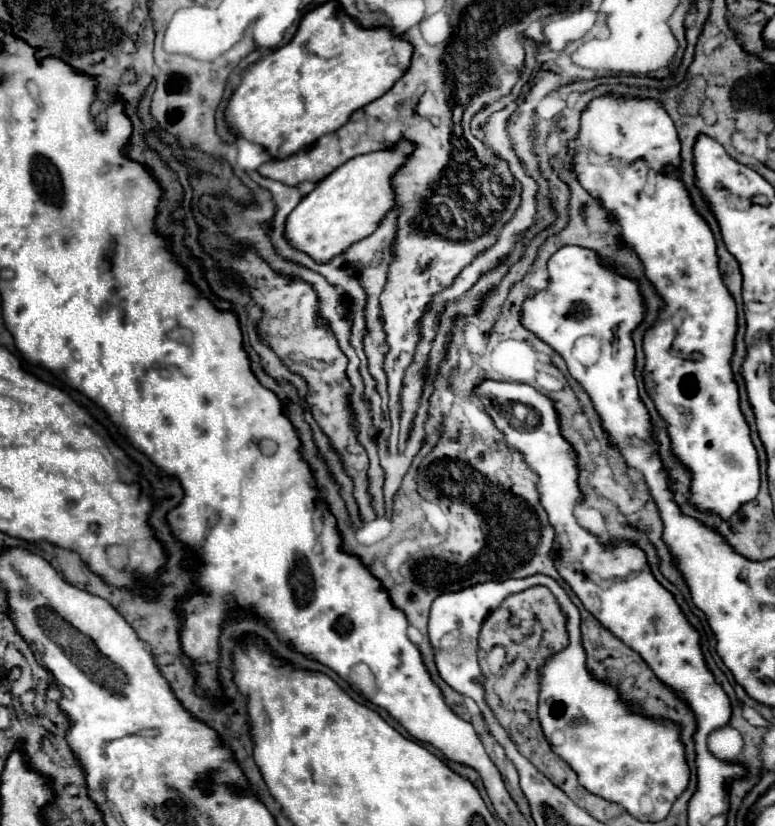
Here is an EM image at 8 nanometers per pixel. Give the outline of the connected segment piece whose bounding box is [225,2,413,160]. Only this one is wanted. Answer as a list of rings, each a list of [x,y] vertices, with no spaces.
[[[325,2],[303,16],[299,30],[289,44],[277,48],[247,70],[241,86],[231,96],[225,118],[237,136],[245,136],[247,140],[265,146],[273,158],[281,160],[311,146],[323,134],[339,130],[353,112],[387,94],[409,70],[411,56],[413,44],[403,34],[395,34],[389,26],[363,28],[349,14],[337,14],[337,2]]]

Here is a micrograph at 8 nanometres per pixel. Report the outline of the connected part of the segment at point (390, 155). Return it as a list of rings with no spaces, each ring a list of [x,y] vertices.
[[[401,138],[397,144],[385,150],[351,158],[327,178],[323,178],[313,192],[303,196],[303,200],[287,218],[285,234],[291,244],[297,250],[307,252],[315,262],[329,262],[343,254],[351,244],[373,234],[381,220],[395,208],[397,194],[393,188],[393,178],[397,170],[407,164],[413,152],[415,144],[407,138]]]

